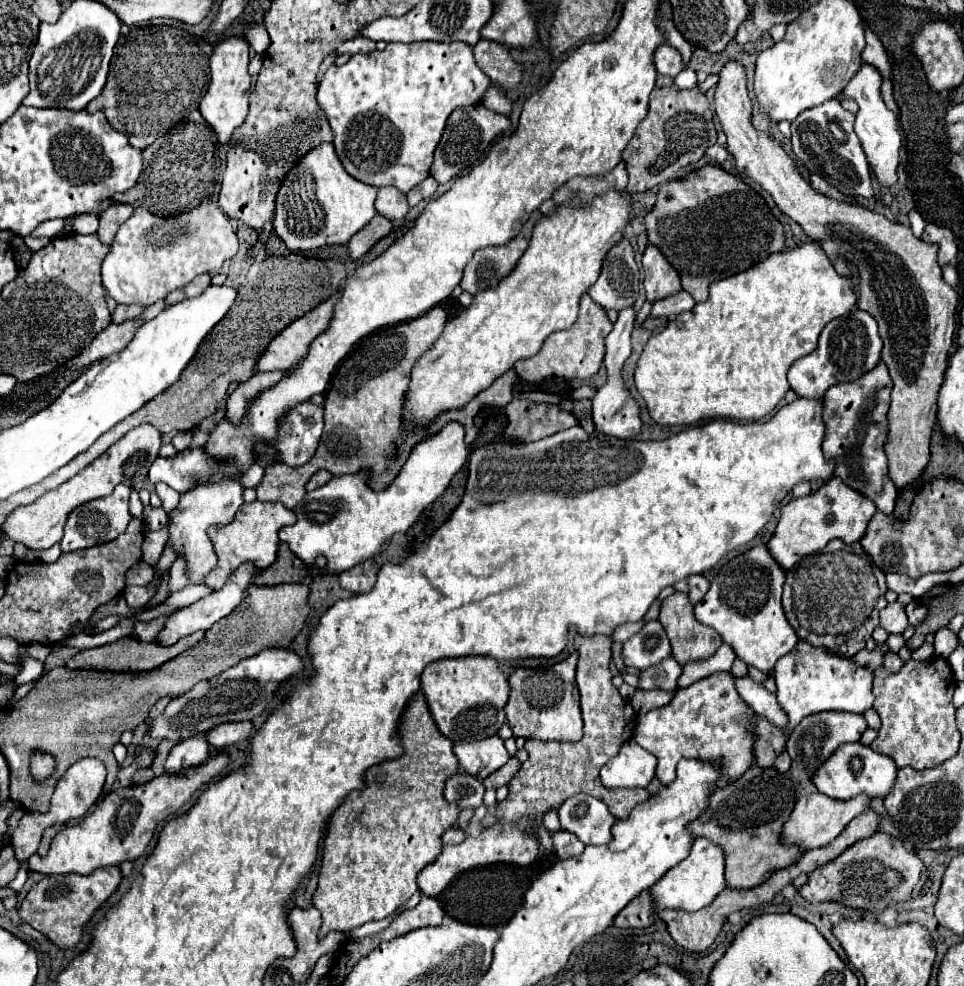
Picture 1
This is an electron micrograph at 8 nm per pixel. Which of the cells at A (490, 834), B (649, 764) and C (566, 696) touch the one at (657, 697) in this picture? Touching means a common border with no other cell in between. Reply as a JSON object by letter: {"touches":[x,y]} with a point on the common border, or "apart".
{"A":{"touches":[632,707]},"B":"apart","C":"apart"}

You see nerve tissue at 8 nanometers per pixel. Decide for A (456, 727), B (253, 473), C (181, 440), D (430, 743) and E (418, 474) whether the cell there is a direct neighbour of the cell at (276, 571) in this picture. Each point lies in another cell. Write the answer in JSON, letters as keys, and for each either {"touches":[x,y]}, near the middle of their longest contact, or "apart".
{"A":"apart","B":"apart","C":"apart","D":"apart","E":{"touches":[294,554]}}

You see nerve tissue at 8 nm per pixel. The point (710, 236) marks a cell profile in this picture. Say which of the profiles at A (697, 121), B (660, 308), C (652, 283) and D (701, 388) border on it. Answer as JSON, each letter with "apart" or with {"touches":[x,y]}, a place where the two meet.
{"A":{"touches":[670,180]},"B":{"touches":[690,295]},"C":{"touches":[669,263]},"D":{"touches":[737,273]}}

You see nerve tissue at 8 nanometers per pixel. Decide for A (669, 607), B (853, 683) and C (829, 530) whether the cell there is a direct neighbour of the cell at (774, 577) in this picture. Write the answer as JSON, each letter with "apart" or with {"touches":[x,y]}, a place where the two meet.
{"A":{"touches":[707,625]},"B":{"touches":[783,656]},"C":{"touches":[774,559]}}

